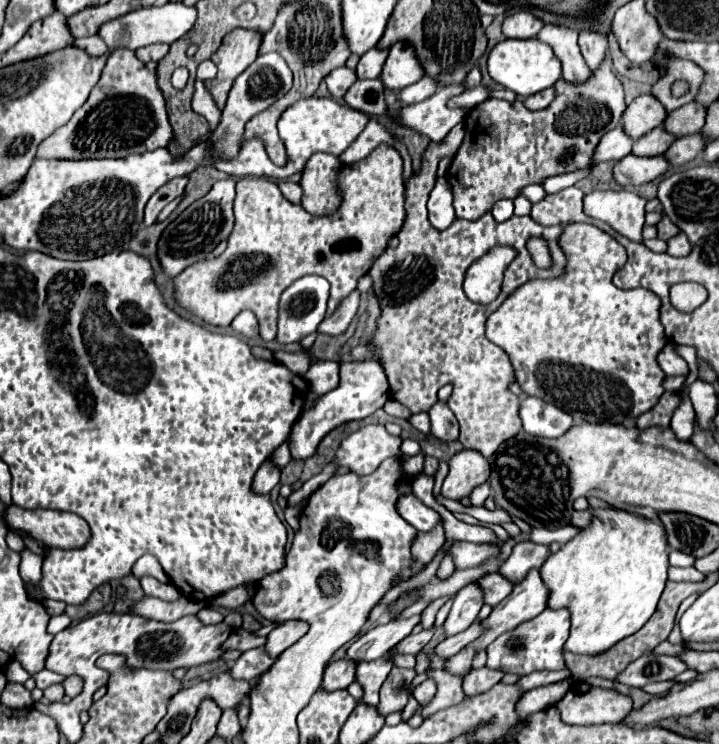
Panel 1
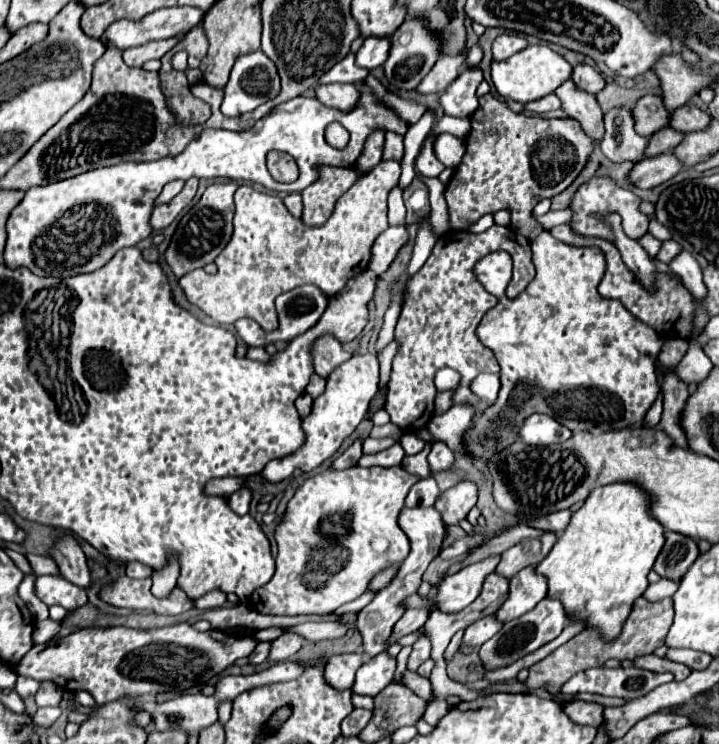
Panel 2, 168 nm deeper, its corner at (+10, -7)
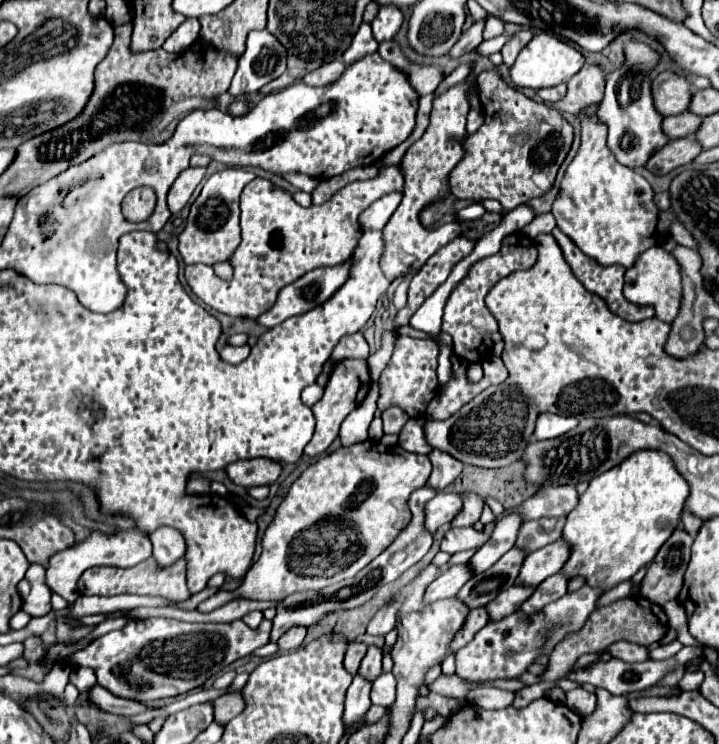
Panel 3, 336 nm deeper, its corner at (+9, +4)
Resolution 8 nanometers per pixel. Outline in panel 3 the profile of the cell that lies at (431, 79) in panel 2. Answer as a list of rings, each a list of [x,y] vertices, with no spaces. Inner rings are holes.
[[[485,20],[475,22],[467,32],[463,32],[461,38],[457,40],[457,44],[449,50],[449,56],[451,56],[451,58],[459,58],[459,56],[463,56],[463,54],[475,50],[475,48],[481,44],[481,40],[483,40],[483,38],[481,38],[483,24],[485,24]]]

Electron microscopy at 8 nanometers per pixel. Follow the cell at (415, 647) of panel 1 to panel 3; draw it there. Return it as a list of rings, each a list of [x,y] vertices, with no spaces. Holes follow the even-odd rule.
[[[355,676],[349,690],[347,690],[347,700],[345,700],[345,726],[361,722],[367,708],[371,706],[369,700],[369,692],[371,692],[371,682],[363,680],[363,676]]]

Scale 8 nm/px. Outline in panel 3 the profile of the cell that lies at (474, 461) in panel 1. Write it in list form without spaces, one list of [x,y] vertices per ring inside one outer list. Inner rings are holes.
[[[461,492],[459,496],[463,496],[463,508],[461,508],[459,516],[455,516],[455,520],[451,520],[451,526],[473,526],[481,516],[483,500],[475,492]]]

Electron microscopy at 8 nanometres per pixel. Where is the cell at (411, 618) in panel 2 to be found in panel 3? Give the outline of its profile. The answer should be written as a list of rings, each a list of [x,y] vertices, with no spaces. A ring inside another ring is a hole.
[[[465,564],[461,566],[453,566],[449,568],[445,574],[441,574],[437,580],[433,580],[423,596],[425,604],[433,604],[435,600],[445,600],[445,598],[453,598],[459,588],[471,578],[471,572]]]

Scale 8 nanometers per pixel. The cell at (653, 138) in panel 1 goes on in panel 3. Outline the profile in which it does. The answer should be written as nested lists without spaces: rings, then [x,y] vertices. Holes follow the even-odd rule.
[[[683,112],[683,114],[677,114],[677,116],[667,116],[667,118],[663,118],[663,132],[671,140],[685,138],[685,136],[695,134],[695,130],[699,128],[701,120],[703,118],[693,114],[693,112]]]

